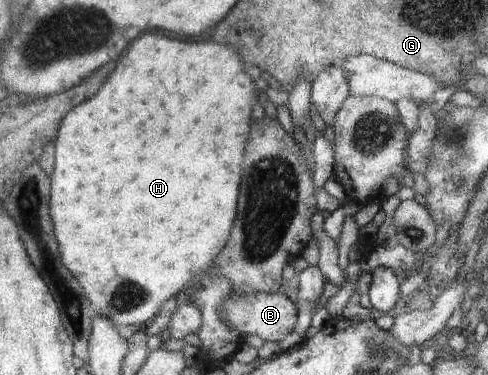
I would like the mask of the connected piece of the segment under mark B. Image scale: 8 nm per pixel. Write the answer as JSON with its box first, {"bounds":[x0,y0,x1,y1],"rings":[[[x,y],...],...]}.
{"bounds":[220,293,299,342],"rings":[[[253,293],[252,295],[235,295],[224,301],[220,308],[220,316],[229,329],[236,329],[243,335],[256,335],[263,341],[281,342],[291,332],[294,332],[299,320],[297,304],[290,298],[278,293]]]}

